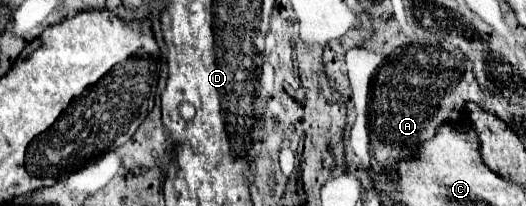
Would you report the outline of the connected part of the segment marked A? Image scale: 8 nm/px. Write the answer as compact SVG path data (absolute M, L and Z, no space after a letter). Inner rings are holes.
M421 39L397 41L385 61L375 69L369 85L367 127L371 151L381 173L393 179L395 163L415 159L417 147L435 137L443 123L457 123L457 115L467 111L467 103L483 107L483 97L479 83L475 81L471 61L455 45L447 41L429 43ZM421 87L423 95L417 95Z

